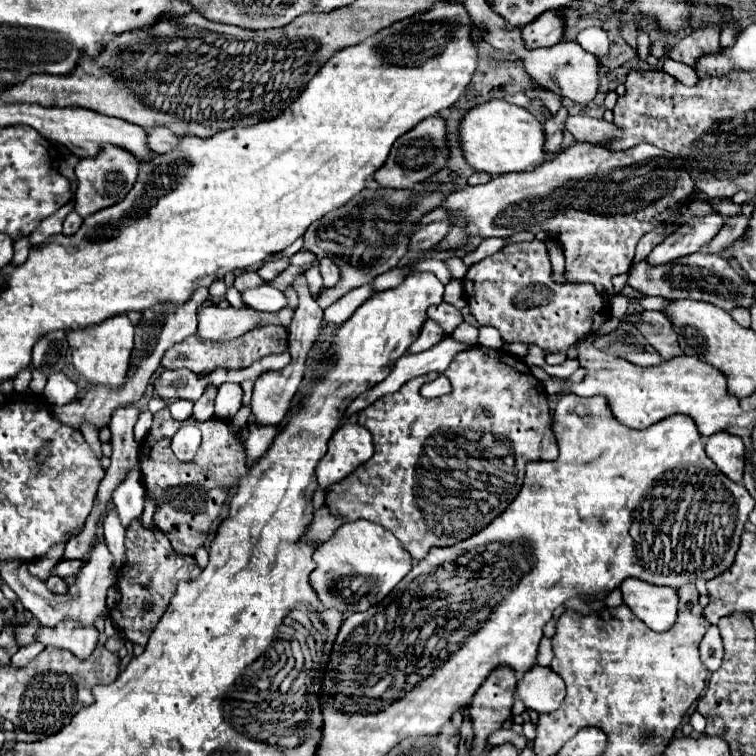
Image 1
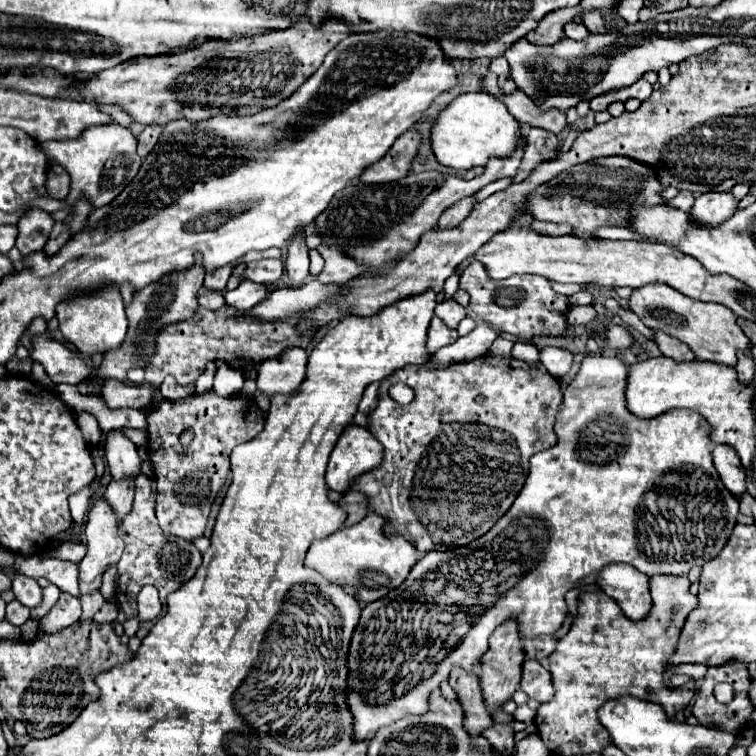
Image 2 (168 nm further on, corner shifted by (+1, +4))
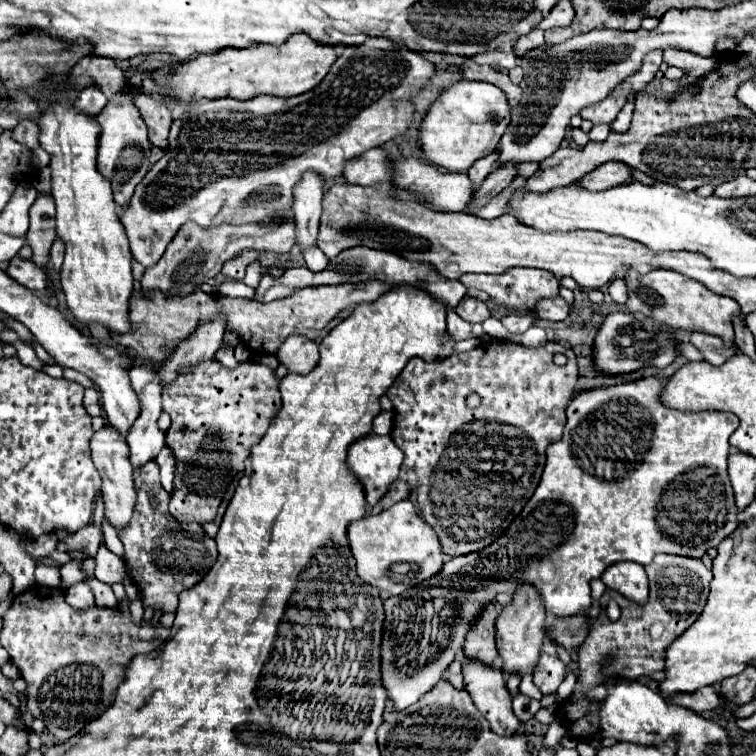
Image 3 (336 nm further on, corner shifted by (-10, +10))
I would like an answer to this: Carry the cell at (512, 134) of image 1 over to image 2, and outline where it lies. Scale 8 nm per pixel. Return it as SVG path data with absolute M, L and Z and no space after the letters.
M466 92L454 98L430 130L430 144L438 164L454 170L468 170L472 166L484 166L490 156L510 156L518 146L520 124L508 114L508 108L486 92Z

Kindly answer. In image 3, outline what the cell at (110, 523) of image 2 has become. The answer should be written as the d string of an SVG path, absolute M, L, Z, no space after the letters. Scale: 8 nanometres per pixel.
M105 426L103 430L95 432L91 438L91 456L93 456L93 464L97 466L103 478L101 498L105 506L105 518L117 532L121 532L131 522L135 500L137 500L133 488L133 468L129 464L129 448L125 440L119 440L119 436L115 436L115 430L111 426Z

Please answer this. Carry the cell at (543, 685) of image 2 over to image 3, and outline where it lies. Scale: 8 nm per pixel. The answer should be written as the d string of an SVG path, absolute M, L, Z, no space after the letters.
M541 654L537 670L533 672L533 682L543 694L555 694L565 678L565 664L557 656Z

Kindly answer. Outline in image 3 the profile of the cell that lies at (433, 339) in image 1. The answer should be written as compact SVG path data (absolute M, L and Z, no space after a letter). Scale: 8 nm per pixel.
M453 308L447 310L447 332L449 332L449 336L451 336L453 340L457 340L457 342L459 342L459 340L467 340L467 338L479 338L481 342L497 340L497 338L485 334L483 328L481 328L481 324L469 324L469 322L465 322L461 316L455 314Z

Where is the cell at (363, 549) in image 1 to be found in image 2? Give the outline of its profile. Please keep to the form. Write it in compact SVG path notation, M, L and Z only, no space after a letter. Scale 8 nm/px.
M370 512L364 520L354 526L340 528L324 540L312 542L306 564L318 570L328 580L336 580L342 588L352 594L360 604L370 604L384 598L390 590L398 588L410 574L412 566L418 562L416 548L400 534L384 534L384 518Z

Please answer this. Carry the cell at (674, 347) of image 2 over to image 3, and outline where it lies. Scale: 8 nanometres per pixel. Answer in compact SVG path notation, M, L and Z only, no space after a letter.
M695 334L695 348L703 354L703 358L713 364L719 366L723 364L729 356L733 356L737 352L737 346L733 348L725 348L723 342L717 336L707 336L707 334Z

